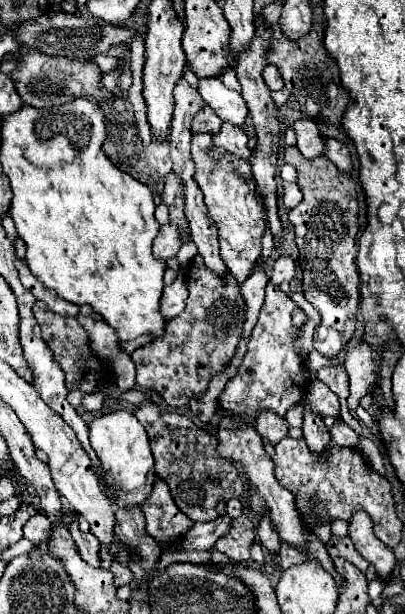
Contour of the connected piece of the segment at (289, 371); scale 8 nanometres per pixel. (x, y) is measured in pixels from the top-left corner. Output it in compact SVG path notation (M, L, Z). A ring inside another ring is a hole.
M267 282L265 304L253 328L249 350L243 358L243 364L239 366L237 376L231 378L231 382L227 382L223 394L219 396L219 406L225 412L245 414L251 420L255 420L261 410L273 410L285 416L293 404L301 402L309 380L303 376L303 360L297 356L293 348L293 336L303 322L303 310L275 284Z

